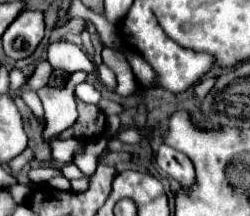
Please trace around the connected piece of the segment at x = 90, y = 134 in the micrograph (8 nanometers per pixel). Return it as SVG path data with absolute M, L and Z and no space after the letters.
M77 101L79 109L79 119L75 121L73 127L57 135L59 139L69 139L69 137L81 137L81 139L95 139L105 131L105 115L97 105L87 105L83 101Z

